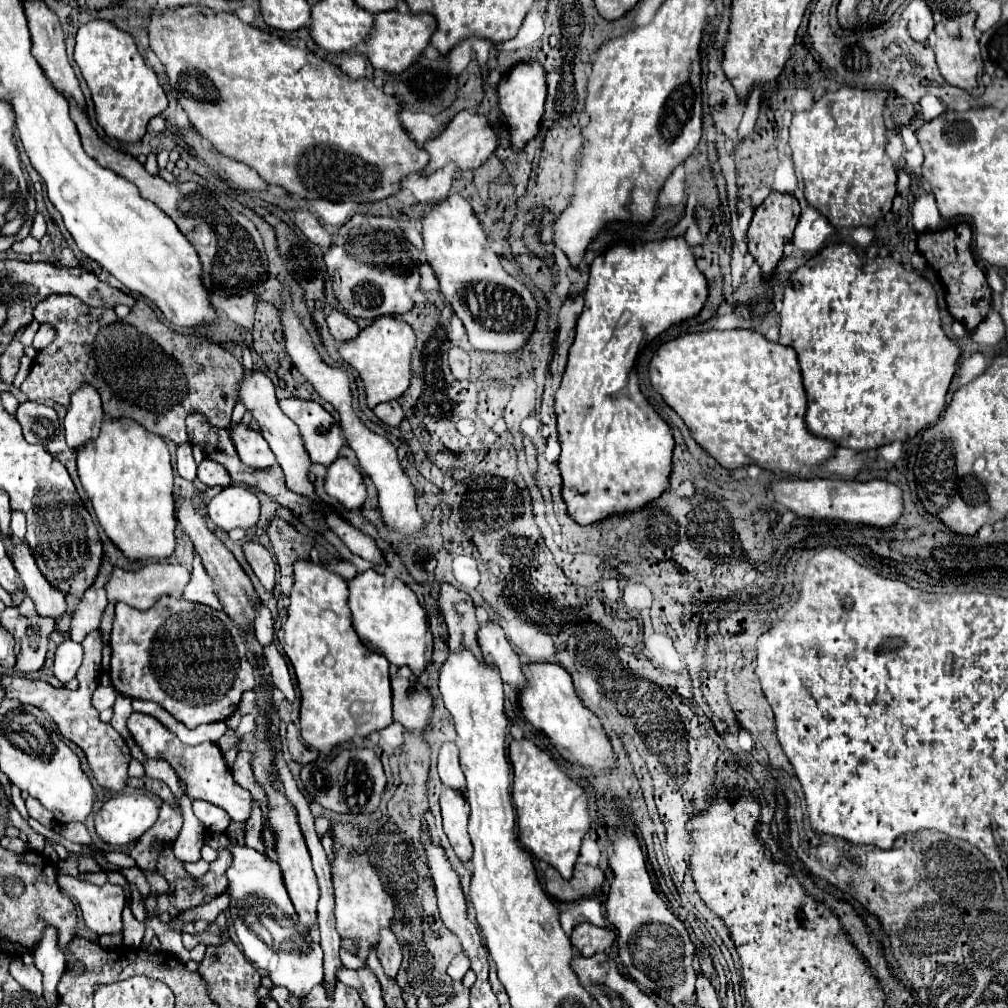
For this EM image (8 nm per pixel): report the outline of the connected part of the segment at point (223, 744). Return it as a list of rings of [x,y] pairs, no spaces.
[[[226,729],[226,733],[216,741],[216,745],[218,745],[222,751],[228,751],[228,749],[240,745],[240,737],[236,737],[232,729]]]

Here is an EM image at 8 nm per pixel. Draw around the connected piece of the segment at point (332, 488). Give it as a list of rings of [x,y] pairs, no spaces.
[[[338,457],[326,473],[324,489],[346,509],[360,509],[366,499],[366,483],[360,469],[346,457]]]

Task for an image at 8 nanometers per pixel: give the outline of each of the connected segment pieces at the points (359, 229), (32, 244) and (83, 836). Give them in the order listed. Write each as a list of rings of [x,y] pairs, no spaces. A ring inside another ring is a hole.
[[[356,213],[334,235],[332,247],[324,255],[324,263],[326,263],[326,271],[332,279],[334,295],[340,301],[344,313],[350,317],[376,319],[382,315],[402,315],[414,307],[414,301],[410,299],[410,295],[420,285],[420,273],[418,273],[420,263],[416,263],[416,249],[406,241],[402,229],[398,227],[398,223],[392,217]]]
[[[29,235],[23,241],[17,241],[13,244],[12,249],[16,253],[33,254],[39,250],[39,241]]]
[[[66,823],[66,825],[54,825],[54,831],[62,837],[66,837],[68,841],[74,841],[74,843],[90,843],[90,833],[88,829],[84,827],[84,823]]]

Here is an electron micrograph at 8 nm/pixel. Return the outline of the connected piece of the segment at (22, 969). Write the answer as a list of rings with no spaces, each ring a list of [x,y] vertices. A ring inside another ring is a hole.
[[[14,959],[8,965],[8,971],[24,989],[42,995],[42,973],[34,965],[24,965],[22,961]]]

